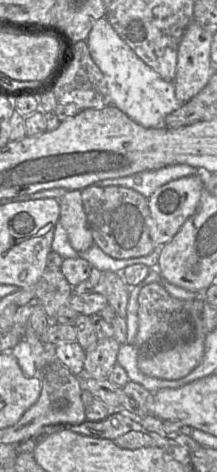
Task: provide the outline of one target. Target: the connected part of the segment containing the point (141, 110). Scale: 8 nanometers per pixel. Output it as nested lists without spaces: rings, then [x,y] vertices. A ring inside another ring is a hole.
[[[104,16],[98,19],[86,39],[90,55],[104,74],[111,105],[146,128],[164,127],[165,117],[181,103],[175,96],[173,81],[164,80],[125,43]]]

